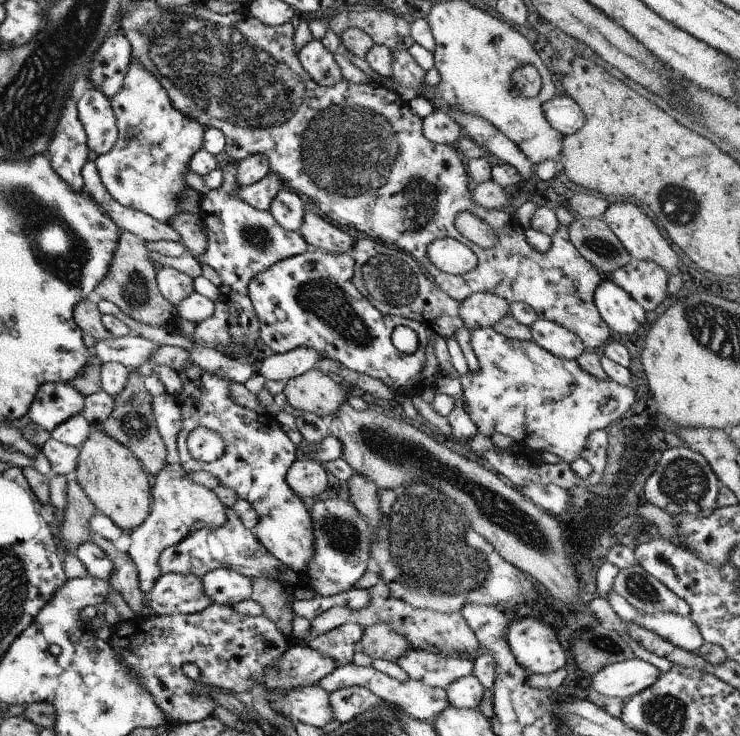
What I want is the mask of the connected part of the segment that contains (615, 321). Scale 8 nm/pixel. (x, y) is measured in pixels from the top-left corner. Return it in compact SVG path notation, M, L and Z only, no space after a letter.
M605 275L602 276L599 286L595 288L593 303L599 317L605 322L605 325L611 331L615 331L617 336L622 339L625 338L625 336L633 338L633 334L636 335L637 330L647 324L646 312L643 311L643 308L638 306L637 302L633 301L633 298L627 296L619 286L615 286Z

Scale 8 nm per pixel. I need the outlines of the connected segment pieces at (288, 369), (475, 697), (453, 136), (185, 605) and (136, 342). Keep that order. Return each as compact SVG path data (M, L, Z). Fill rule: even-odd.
M295 348L282 354L275 353L261 362L259 375L264 380L281 381L283 383L291 378L305 374L320 360L313 348Z
M471 674L453 680L444 690L448 705L457 709L477 709L484 689Z
M439 110L421 120L421 134L431 143L451 146L462 136L462 131L453 118Z
M161 574L147 598L146 612L152 615L199 613L211 604L203 594L201 577L193 574Z
M130 334L95 340L91 354L101 363L112 361L125 366L128 370L134 370L140 364L147 363L155 350L157 344Z

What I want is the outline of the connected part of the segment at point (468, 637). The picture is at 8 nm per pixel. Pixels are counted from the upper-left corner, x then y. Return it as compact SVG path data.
M380 582L377 586L367 589L369 592L369 604L363 606L361 610L351 610L347 606L335 605L325 612L321 612L317 618L310 621L311 632L307 634L307 641L292 638L289 635L290 646L292 644L300 645L307 644L310 639L313 639L327 630L338 628L341 624L353 623L360 626L373 626L373 624L385 624L391 626L391 630L395 630L397 634L401 634L413 649L429 653L455 652L459 654L459 658L469 658L479 647L476 643L473 632L467 626L467 622L461 617L460 612L434 612L428 609L417 609L408 606L405 602L393 598L387 590L387 586Z

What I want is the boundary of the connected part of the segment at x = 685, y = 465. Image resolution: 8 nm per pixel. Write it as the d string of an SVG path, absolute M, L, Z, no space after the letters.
M677 443L661 454L653 473L645 480L644 502L656 506L671 518L677 514L707 517L717 508L715 500L720 486L705 458L684 444Z

